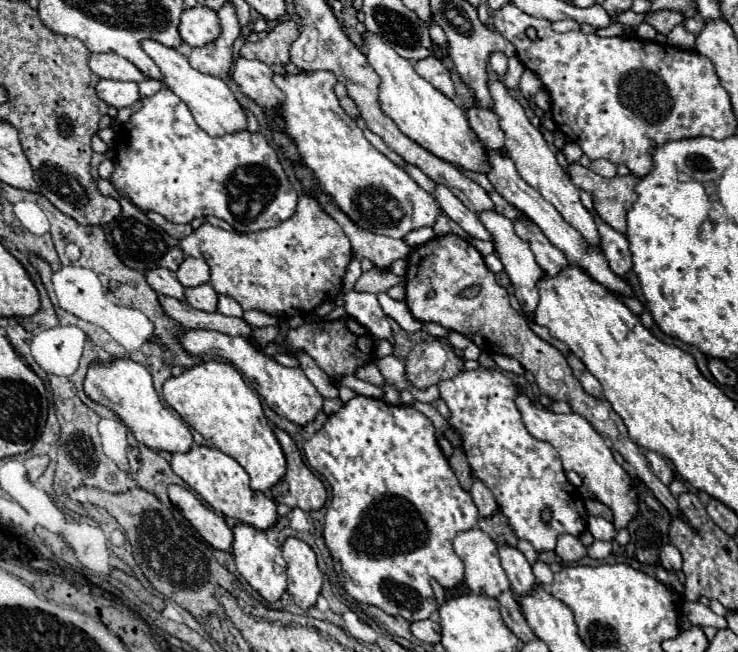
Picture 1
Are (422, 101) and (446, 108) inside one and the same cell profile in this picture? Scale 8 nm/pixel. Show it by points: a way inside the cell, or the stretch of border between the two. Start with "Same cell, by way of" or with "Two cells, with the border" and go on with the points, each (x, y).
Same cell, by way of (434, 105)

